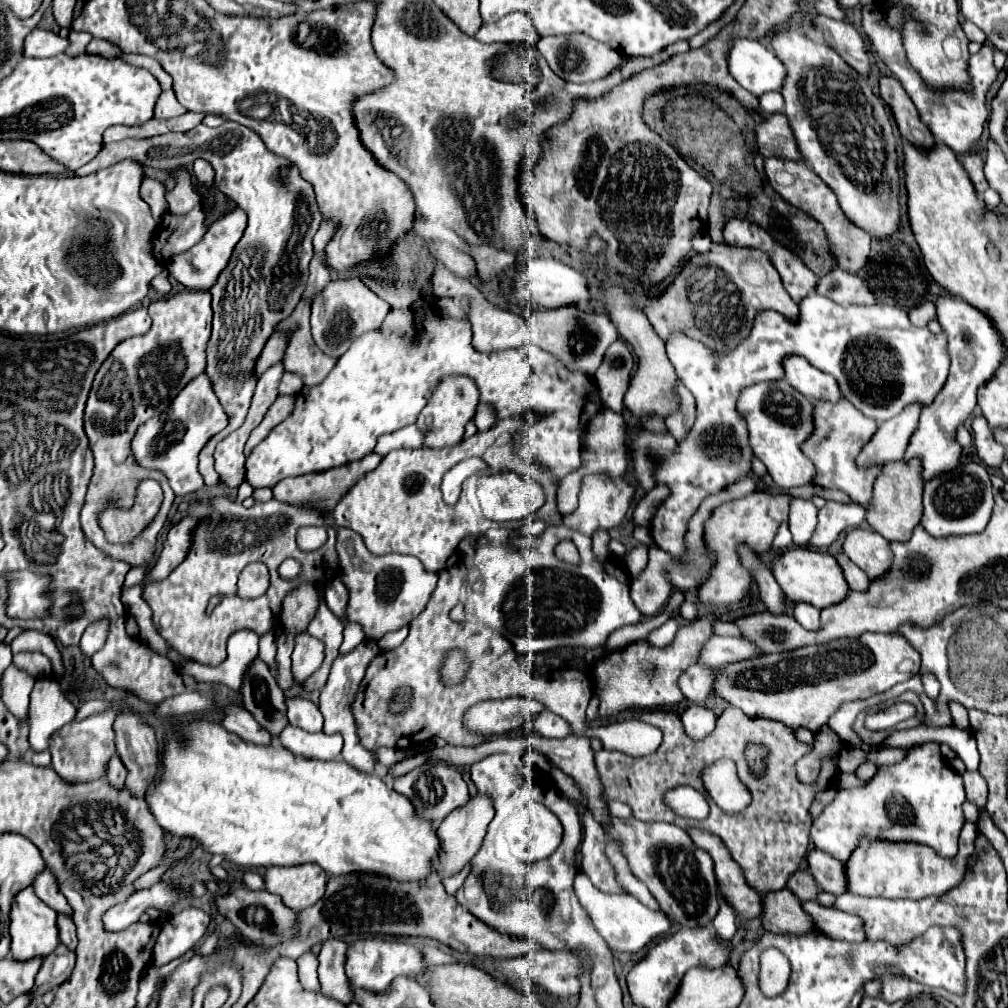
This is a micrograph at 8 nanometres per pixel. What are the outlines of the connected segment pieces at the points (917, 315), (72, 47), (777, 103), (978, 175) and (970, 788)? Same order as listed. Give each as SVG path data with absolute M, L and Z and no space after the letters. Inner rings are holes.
M932 302L919 304L910 310L909 318L916 326L928 326L928 322L936 318L936 308Z
M70 32L68 40L70 40L70 44L68 44L68 48L66 48L64 54L68 54L68 56L80 56L80 54L86 52L86 46L92 40L92 36L88 36L86 32Z
M768 92L764 96L758 96L758 102L766 114L774 114L774 112L780 112L784 108L784 100L778 92Z
M968 154L968 156L960 156L960 160L962 160L962 164L976 188L976 194L982 196L984 190L988 188L988 182L984 180L984 174L982 174L982 158L978 154Z
M964 772L962 778L964 778L968 800L974 802L978 808L982 808L986 804L986 796L988 796L986 780L980 776L980 772Z

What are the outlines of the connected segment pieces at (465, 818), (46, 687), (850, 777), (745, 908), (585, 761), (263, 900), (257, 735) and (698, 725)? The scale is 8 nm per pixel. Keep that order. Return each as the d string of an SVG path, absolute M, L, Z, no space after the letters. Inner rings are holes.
M476 794L472 796L464 806L460 808L454 808L444 820L442 824L438 826L438 836L442 840L442 854L438 860L434 860L438 872L442 878L462 870L462 866L466 862L472 860L472 856L478 852L480 844L482 844L482 838L486 834L486 828L490 824L490 820L494 818L494 806L492 806L492 798L484 796L484 794Z
M38 678L30 700L32 728L28 740L32 748L36 752L46 750L52 732L74 720L74 716L76 708L60 690L58 682L54 678Z
M840 774L838 778L836 778L836 788L852 788L852 786L864 786L866 782L862 782L862 780L856 780L854 778L854 774Z
M688 830L688 834L698 844L698 848L706 850L712 856L720 894L732 908L736 908L738 920L748 922L756 918L760 914L760 894L748 888L744 874L740 872L736 862L732 862L732 858L728 856L724 844L720 844L720 840L700 830Z
M568 736L562 740L540 738L534 744L536 750L544 752L562 772L572 776L588 798L588 810L598 822L606 822L606 802L602 800L602 784L594 768L594 752L586 736Z
M240 888L228 894L222 894L216 898L216 910L220 916L228 918L240 932L244 938L248 940L256 940L262 944L278 944L280 940L292 938L292 924L296 922L296 912L292 912L290 908L284 908L280 896L274 896L266 890L248 890L248 888ZM264 912L266 920L258 918L256 914Z
M228 704L222 710L226 714L222 720L222 726L226 726L226 730L230 730L230 732L238 734L242 740L258 744L258 746L272 744L270 732L266 728L262 728L248 710L244 710L242 706L236 706L236 704Z
M692 704L692 706L688 706L688 708L682 712L682 722L684 722L686 732L688 732L692 738L700 740L700 738L704 738L708 732L714 730L714 726L716 726L716 714L714 714L710 708L702 706L702 704Z

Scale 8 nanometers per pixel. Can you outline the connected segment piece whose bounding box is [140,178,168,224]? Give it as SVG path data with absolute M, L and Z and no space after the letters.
M146 178L144 184L142 184L142 192L140 194L150 204L152 216L157 224L160 224L162 222L162 214L168 212L168 204L166 204L166 198L164 198L164 194L166 194L164 186L158 180Z

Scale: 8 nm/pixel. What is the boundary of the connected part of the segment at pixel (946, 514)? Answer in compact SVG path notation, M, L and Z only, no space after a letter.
M968 462L956 466L950 472L942 472L926 482L924 486L924 516L922 526L932 536L950 534L976 534L982 532L992 514L992 486L990 474L982 464Z

